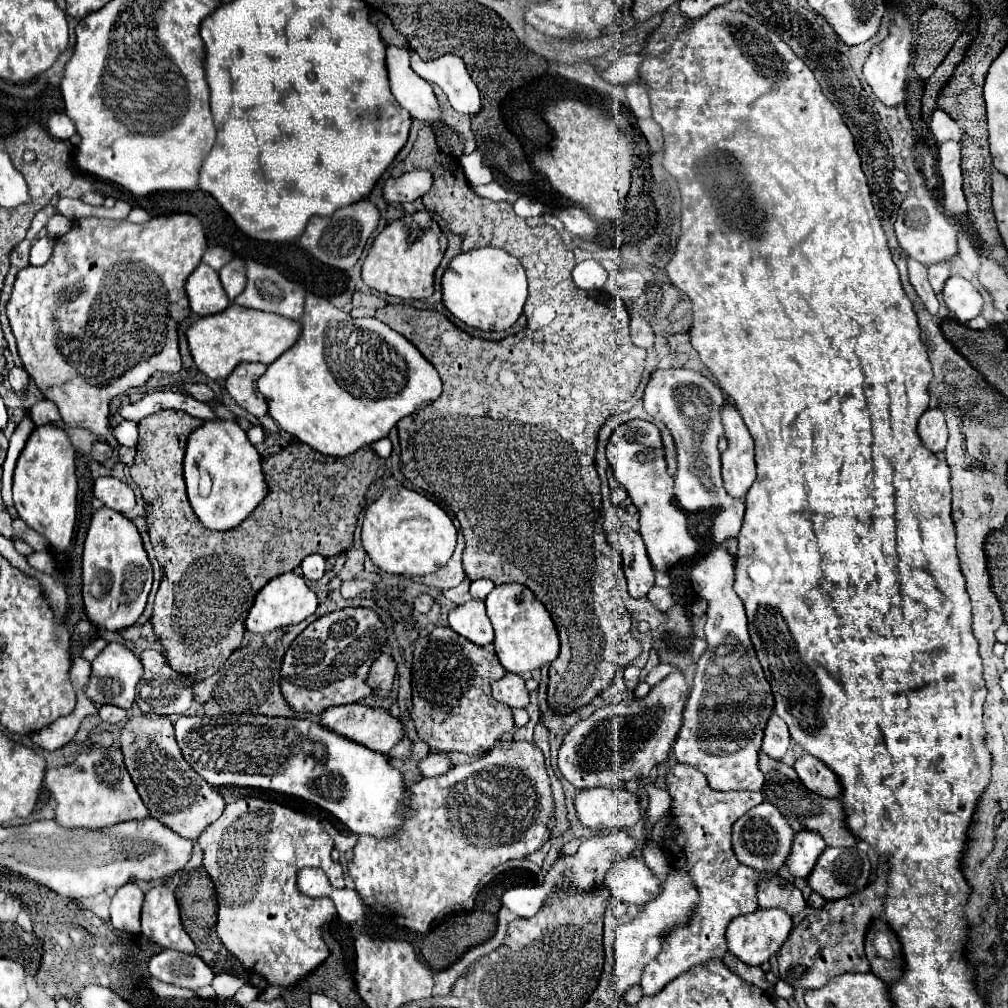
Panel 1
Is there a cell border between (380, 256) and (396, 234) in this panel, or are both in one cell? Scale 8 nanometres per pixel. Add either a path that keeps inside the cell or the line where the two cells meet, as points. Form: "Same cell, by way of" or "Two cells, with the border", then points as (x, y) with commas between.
Same cell, by way of (394, 245)

